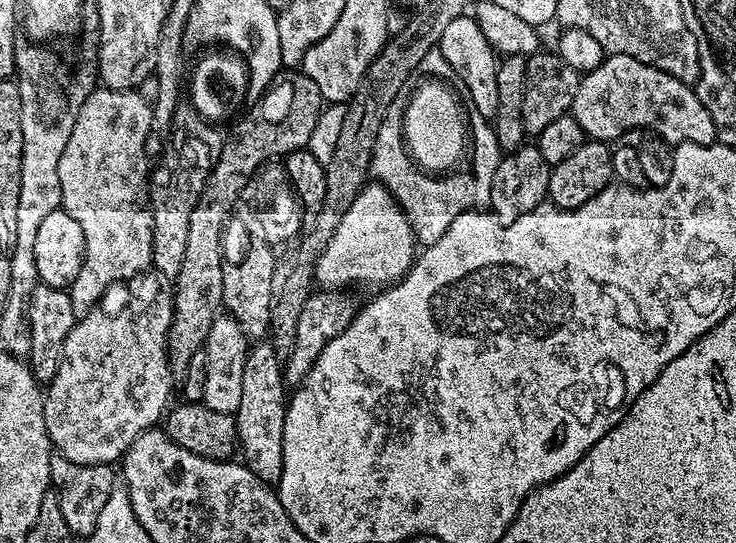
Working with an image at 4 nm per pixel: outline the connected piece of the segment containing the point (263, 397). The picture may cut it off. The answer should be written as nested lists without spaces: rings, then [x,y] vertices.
[[[256,342],[246,354],[246,366],[242,369],[242,398],[236,411],[236,439],[242,462],[263,484],[279,485],[282,478],[282,434],[284,433],[284,409],[286,385],[282,358],[271,342]]]

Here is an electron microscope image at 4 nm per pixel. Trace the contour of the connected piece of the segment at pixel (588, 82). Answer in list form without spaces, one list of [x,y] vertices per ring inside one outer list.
[[[626,54],[605,55],[602,66],[581,75],[570,115],[582,126],[588,140],[613,142],[635,128],[649,128],[649,133],[672,146],[686,142],[717,143],[714,118],[710,118],[710,110],[706,110],[693,85],[683,84]]]

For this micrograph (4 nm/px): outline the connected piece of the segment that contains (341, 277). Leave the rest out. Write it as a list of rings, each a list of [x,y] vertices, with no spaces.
[[[372,182],[360,191],[358,198],[354,198],[354,202],[350,202],[350,210],[342,214],[342,222],[338,230],[334,230],[334,238],[330,238],[330,242],[318,258],[314,280],[324,290],[344,290],[349,287],[347,284],[391,286],[396,281],[404,279],[404,275],[411,270],[417,255],[418,241],[408,216],[400,209],[399,202],[383,184]]]

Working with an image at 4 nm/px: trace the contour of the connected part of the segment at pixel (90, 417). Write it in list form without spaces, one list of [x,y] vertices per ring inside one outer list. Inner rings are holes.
[[[149,270],[130,277],[126,281],[126,288],[129,288],[129,300],[121,312],[111,316],[108,312],[93,310],[77,319],[70,334],[66,334],[66,346],[62,346],[58,374],[54,374],[46,386],[44,417],[48,437],[53,449],[75,464],[115,465],[132,445],[134,438],[138,438],[138,434],[161,423],[169,407],[168,399],[174,387],[168,361],[173,285],[159,272]]]

